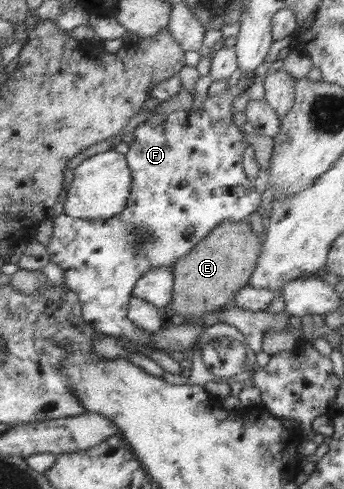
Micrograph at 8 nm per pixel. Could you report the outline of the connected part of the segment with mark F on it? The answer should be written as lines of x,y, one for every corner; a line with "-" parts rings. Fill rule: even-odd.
242,72
234,87
228,87
214,96
207,95
197,108
159,112
141,121
133,132
135,139
126,153
133,172
133,193
123,213
101,221
84,221
64,213
50,224
50,236
45,246
50,262
63,270
65,285
78,293
83,317
90,327
105,336
141,344
145,355
171,374
181,375
183,368
167,351
157,351
152,347
153,335
131,321
128,311
132,293
144,275
155,269
174,267
219,225
227,221
243,222
249,219
251,213
260,212
261,193
255,191
244,167
244,154
251,143
231,116
235,97
239,97
253,83
253,78
253,73

